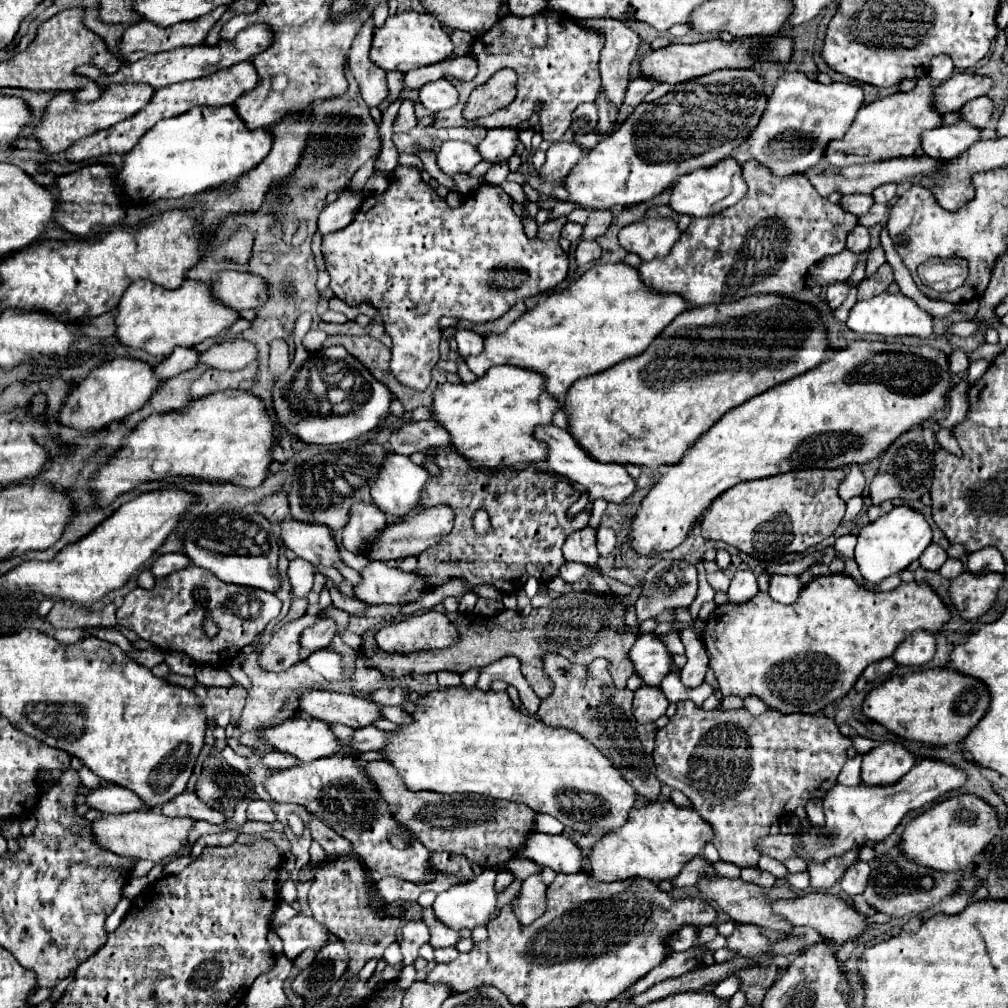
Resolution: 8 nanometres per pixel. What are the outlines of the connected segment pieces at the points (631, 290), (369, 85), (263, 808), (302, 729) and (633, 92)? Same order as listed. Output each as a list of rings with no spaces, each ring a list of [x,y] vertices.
[[[622,262],[592,266],[562,292],[544,296],[504,332],[486,334],[484,350],[478,356],[468,356],[466,364],[476,376],[484,376],[496,364],[512,364],[538,372],[544,378],[544,390],[562,402],[578,378],[604,372],[644,352],[654,336],[660,334],[660,328],[668,326],[684,308],[688,304],[678,300],[678,296],[656,296],[644,290],[632,266]]]
[[[368,18],[348,52],[348,66],[360,86],[360,94],[368,104],[368,108],[378,106],[388,96],[386,72],[382,68],[376,68],[368,60],[368,46],[372,42],[372,32],[374,32],[374,22],[372,18]]]
[[[254,800],[254,802],[250,802],[250,808],[246,812],[246,820],[252,820],[252,822],[274,822],[276,814],[272,812],[272,808],[264,800]]]
[[[300,716],[268,726],[260,730],[258,736],[272,750],[292,754],[300,762],[314,762],[316,758],[332,756],[338,750],[338,738],[326,722]]]
[[[648,78],[630,80],[628,90],[626,90],[626,96],[624,96],[624,102],[622,102],[622,106],[620,106],[620,110],[618,110],[618,116],[616,116],[616,126],[622,124],[620,120],[626,120],[638,104],[644,102],[644,96],[652,90],[654,84],[656,84],[656,82],[652,82],[652,80],[648,80]]]

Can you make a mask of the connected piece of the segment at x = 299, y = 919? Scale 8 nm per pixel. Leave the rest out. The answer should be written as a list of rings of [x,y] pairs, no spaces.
[[[298,914],[280,926],[270,926],[270,930],[282,938],[284,956],[288,960],[296,960],[306,948],[322,948],[328,944],[328,932],[324,932],[312,916],[304,914]]]

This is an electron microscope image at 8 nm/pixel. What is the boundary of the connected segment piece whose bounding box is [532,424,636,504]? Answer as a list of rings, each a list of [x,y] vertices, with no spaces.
[[[546,424],[546,426],[536,426],[534,434],[532,434],[538,442],[544,442],[548,448],[546,454],[546,464],[550,468],[550,472],[560,474],[564,478],[568,478],[570,482],[578,482],[582,486],[586,486],[589,492],[589,498],[592,502],[598,498],[604,498],[606,502],[614,502],[614,504],[622,504],[636,488],[634,488],[634,480],[626,474],[626,468],[622,464],[602,464],[592,460],[582,448],[580,444],[576,444],[576,440],[562,428],[556,428],[554,424]]]

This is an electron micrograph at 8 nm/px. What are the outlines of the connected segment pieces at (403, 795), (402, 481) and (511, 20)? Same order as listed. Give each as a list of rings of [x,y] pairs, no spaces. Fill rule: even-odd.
[[[384,760],[368,762],[364,766],[364,772],[388,804],[390,814],[404,828],[410,828],[416,838],[434,852],[456,852],[464,854],[474,864],[500,864],[502,868],[502,864],[516,856],[520,844],[526,840],[534,826],[536,812],[520,802],[496,800],[476,794],[448,796],[436,792],[408,792],[404,784],[400,784],[400,776],[396,776],[396,770],[384,764]]]
[[[390,452],[370,488],[370,496],[384,514],[390,518],[402,518],[416,510],[416,502],[424,492],[428,474],[428,470],[412,464],[408,456]]]
[[[546,10],[528,18],[518,16],[506,16],[492,28],[492,32],[486,32],[484,36],[474,38],[470,56],[478,62],[478,78],[474,82],[462,82],[454,76],[444,76],[448,82],[454,84],[458,90],[458,104],[450,110],[440,110],[434,114],[434,126],[472,126],[480,124],[484,128],[518,128],[526,120],[530,120],[532,112],[540,116],[542,126],[542,138],[550,142],[558,142],[572,122],[572,112],[582,102],[594,102],[598,90],[600,90],[600,74],[596,72],[598,56],[600,56],[600,36],[592,36],[592,32],[584,32],[580,24],[576,24],[574,18],[564,16],[556,10]],[[502,68],[512,68],[518,74],[518,96],[516,100],[498,112],[494,112],[488,118],[478,118],[474,122],[468,122],[462,118],[462,108],[470,96],[470,92],[476,86],[486,84],[494,72]]]

